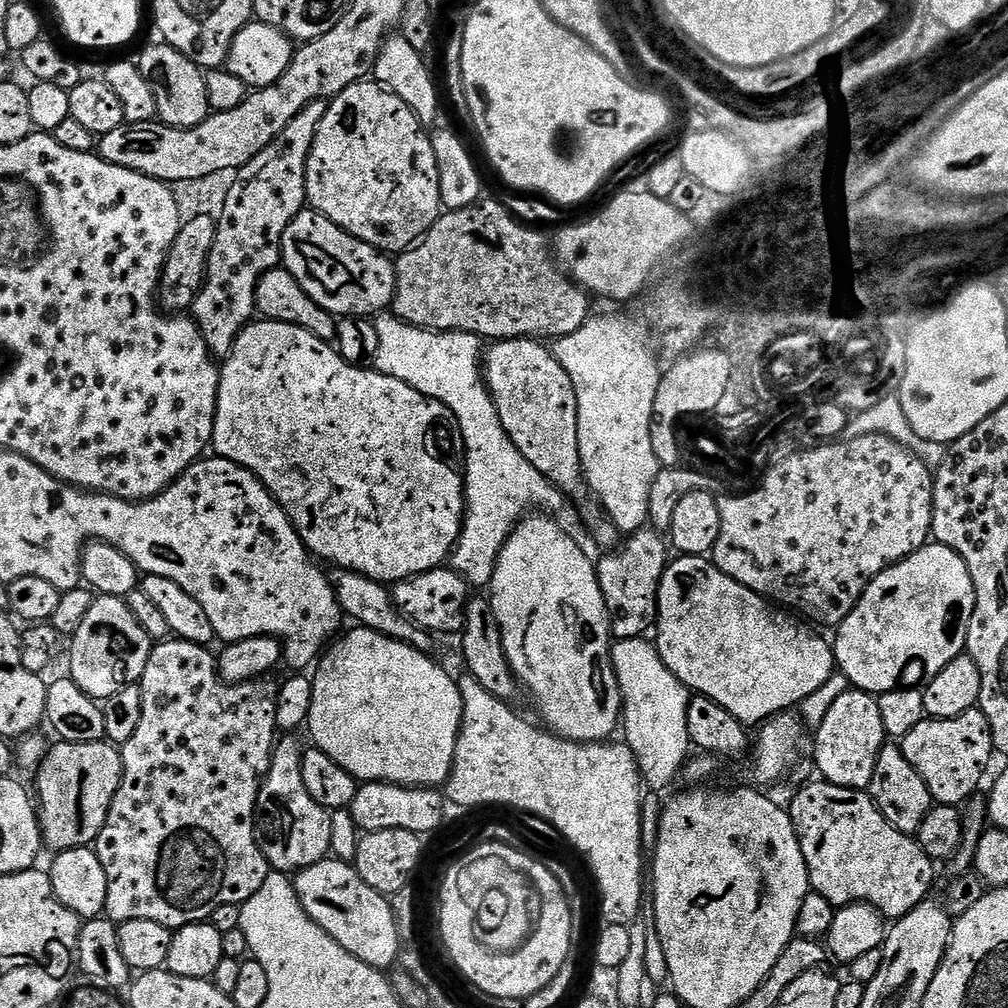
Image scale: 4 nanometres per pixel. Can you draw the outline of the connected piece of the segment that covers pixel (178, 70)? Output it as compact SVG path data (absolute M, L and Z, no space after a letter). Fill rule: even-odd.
M157 42L138 56L142 78L150 82L150 94L154 98L159 123L169 124L171 128L193 128L210 115L204 72L190 58L186 58L169 44Z

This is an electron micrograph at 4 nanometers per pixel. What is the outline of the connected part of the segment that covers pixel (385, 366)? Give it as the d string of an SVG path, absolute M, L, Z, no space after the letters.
M394 314L377 315L374 323L378 330L375 371L398 378L431 400L442 402L456 416L464 439L464 527L456 539L450 567L469 585L491 585L498 554L531 509L528 507L540 492L542 478L530 462L514 454L512 440L498 418L482 375L481 337L469 332L431 332L407 324Z

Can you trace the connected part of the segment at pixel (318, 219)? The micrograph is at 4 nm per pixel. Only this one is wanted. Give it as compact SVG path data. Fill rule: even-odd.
M305 210L296 215L280 240L280 254L283 267L294 274L298 286L337 318L375 317L391 305L396 293L395 263L379 248L354 238L321 212Z

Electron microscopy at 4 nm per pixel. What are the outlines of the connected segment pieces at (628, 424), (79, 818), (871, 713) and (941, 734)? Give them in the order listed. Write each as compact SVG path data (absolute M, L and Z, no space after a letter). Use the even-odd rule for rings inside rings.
M589 315L587 322L572 334L559 337L552 346L555 360L570 378L578 398L578 450L589 489L604 503L607 519L621 533L631 534L645 527L650 486L662 465L654 454L652 422L654 398L662 375L657 353L648 345L644 332L624 316Z
M95 740L89 744L66 744L56 742L44 753L44 761L35 773L36 819L40 823L40 835L43 843L52 847L53 853L65 852L71 848L87 848L95 845L102 826L106 826L106 814L110 814L110 802L122 782L122 758L120 748L111 742Z
M859 690L843 692L834 702L834 706L826 710L826 718L815 725L814 732L816 768L824 775L821 777L834 786L867 789L874 774L878 754L886 743L877 697L873 693Z
M979 707L958 714L958 718L926 718L903 736L899 745L906 762L922 774L922 782L926 782L926 790L930 790L936 804L963 805L963 800L970 799L983 782L984 771L994 757L990 722L986 722L986 714Z

